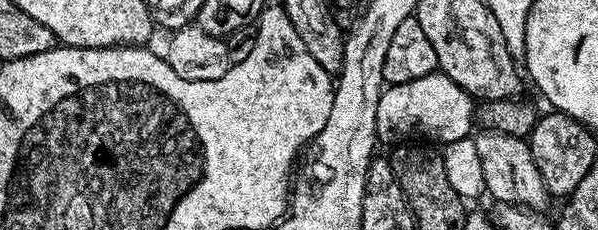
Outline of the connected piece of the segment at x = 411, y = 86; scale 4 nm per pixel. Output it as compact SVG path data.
M434 71L423 75L423 79L411 79L411 83L382 88L377 108L378 142L405 143L410 139L424 139L429 143L448 143L470 136L474 129L474 98L443 72Z

